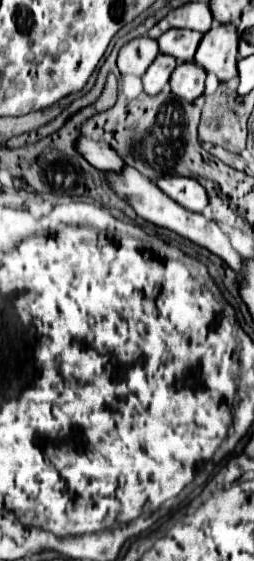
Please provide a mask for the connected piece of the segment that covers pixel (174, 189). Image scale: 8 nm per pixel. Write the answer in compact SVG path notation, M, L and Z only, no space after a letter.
M173 176L173 178L163 178L155 182L169 198L173 198L177 204L191 212L203 212L209 206L209 196L205 188L201 188L195 180L183 178L183 176Z

